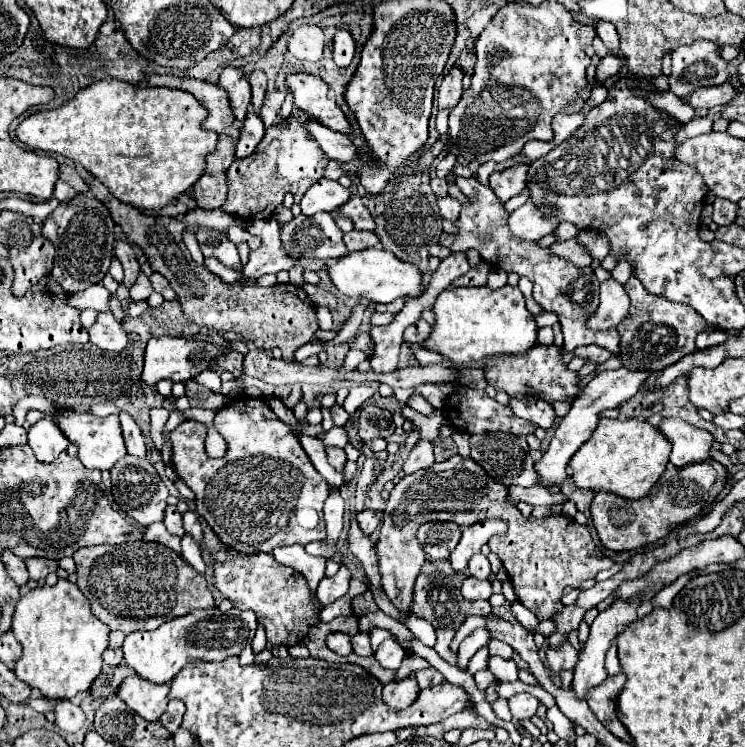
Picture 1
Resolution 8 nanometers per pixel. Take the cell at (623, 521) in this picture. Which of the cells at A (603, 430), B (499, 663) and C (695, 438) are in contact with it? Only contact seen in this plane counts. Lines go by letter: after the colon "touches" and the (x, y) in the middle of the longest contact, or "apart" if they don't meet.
A: touches (634, 499)
B: apart
C: touches (690, 463)

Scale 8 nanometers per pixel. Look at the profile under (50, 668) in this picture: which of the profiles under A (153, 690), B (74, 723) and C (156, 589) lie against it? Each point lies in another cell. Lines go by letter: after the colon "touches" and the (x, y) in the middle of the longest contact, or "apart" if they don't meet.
A: apart
B: touches (62, 698)
C: touches (90, 607)

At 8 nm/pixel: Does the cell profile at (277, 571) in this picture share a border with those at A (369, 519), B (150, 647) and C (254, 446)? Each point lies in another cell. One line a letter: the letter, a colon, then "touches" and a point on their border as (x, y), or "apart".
A: apart
B: touches (249, 609)
C: touches (261, 552)

